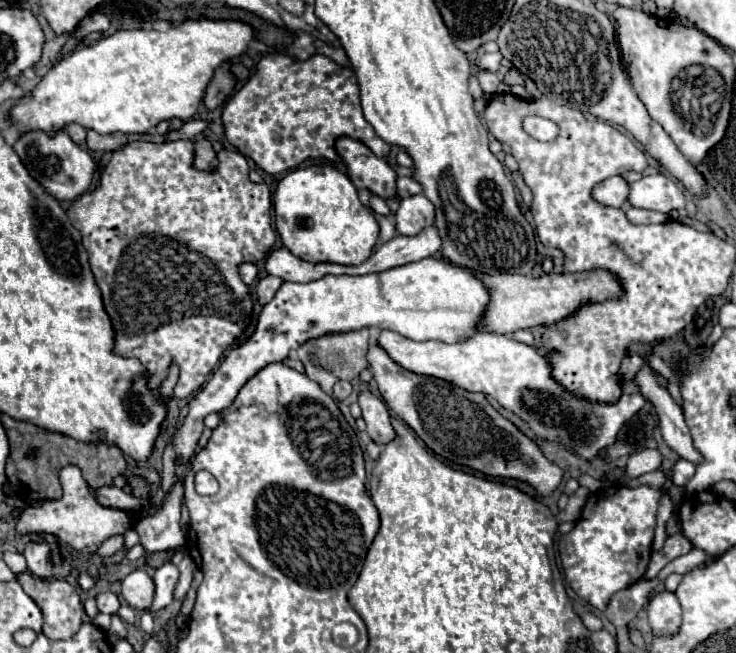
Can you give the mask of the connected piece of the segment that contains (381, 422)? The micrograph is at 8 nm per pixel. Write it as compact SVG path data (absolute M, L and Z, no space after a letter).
M363 390L357 402L363 410L363 420L367 422L367 434L371 436L371 440L375 440L377 444L387 444L389 440L393 440L395 430L389 422L391 416L385 402L371 390Z

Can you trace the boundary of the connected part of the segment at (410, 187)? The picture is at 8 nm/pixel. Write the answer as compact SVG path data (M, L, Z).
M403 176L403 178L397 178L397 196L399 198L405 198L405 196L413 196L413 194L419 194L423 188L419 188L419 182L411 176Z

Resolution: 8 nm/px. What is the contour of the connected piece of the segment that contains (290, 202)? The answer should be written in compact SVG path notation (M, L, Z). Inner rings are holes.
M307 166L291 170L273 194L275 226L285 248L307 262L333 262L359 266L371 256L379 224L373 212L359 202L351 180L333 166Z

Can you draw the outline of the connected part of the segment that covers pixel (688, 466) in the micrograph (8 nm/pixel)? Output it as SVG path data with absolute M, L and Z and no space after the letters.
M679 458L671 470L671 480L675 486L685 486L693 474L695 474L695 466L689 460Z

